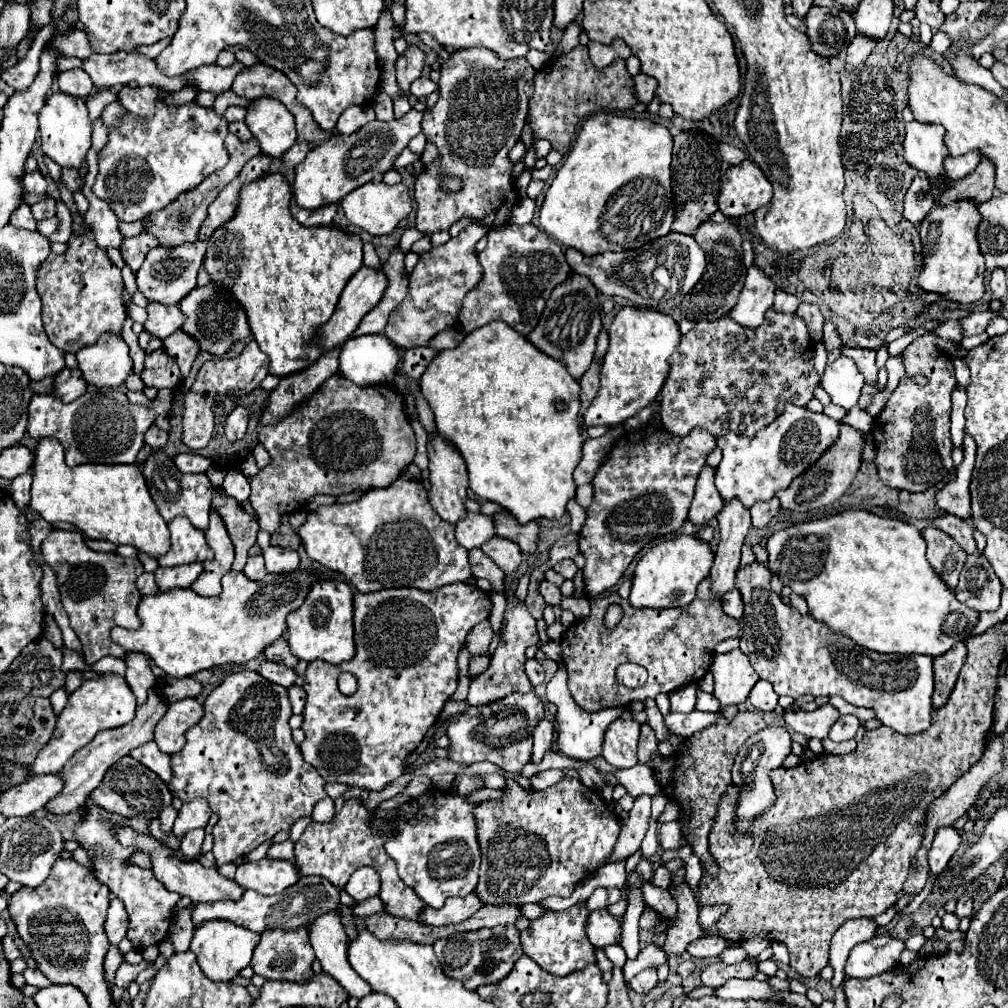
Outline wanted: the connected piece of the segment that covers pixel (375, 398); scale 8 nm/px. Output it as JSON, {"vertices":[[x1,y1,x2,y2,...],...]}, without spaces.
{"vertices":[[340,373,328,377,324,385,312,393,312,397,302,403,292,415,284,421,268,427,258,427,258,441,264,445,272,457,270,465,266,465,258,475,250,479,252,495,250,503,258,513,260,529,274,533,280,525,280,517,284,513,292,513,300,505,308,503,314,495,340,495,352,491,368,491,374,487,386,487,402,469,406,469,416,453,416,437,410,427,410,419,404,413,402,395,392,385,376,385,376,387,360,387]]}

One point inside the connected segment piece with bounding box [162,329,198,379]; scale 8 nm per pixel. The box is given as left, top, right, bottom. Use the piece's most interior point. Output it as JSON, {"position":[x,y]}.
{"position":[179,346]}

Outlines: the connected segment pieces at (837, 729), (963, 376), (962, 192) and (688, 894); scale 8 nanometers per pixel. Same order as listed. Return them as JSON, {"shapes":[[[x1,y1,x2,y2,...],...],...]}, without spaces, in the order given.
{"shapes":[[[842,715,830,729,830,739,832,741,848,741,854,739,856,729,860,727,860,721,854,715]],[[950,355,950,359,952,359,954,367,956,367,956,381,958,381,958,385,960,385,960,387,966,387,968,381,970,381,970,373,968,373,968,367,966,367,964,359,954,357,954,355]],[[982,159,970,175,966,175,958,185,954,183,950,189,946,189,938,201,944,205,960,199,984,203,992,197,992,189,994,189,994,169,990,161]],[[688,883,672,885,670,889,672,897,678,903,678,917,676,923,668,927,666,931,666,943,662,945,666,955,680,955,686,951,686,945,694,939,700,939,702,931,698,927,698,903,694,897,694,891,688,887]]]}

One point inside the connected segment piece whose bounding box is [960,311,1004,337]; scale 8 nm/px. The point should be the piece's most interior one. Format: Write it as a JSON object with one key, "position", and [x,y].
{"position":[975,323]}

